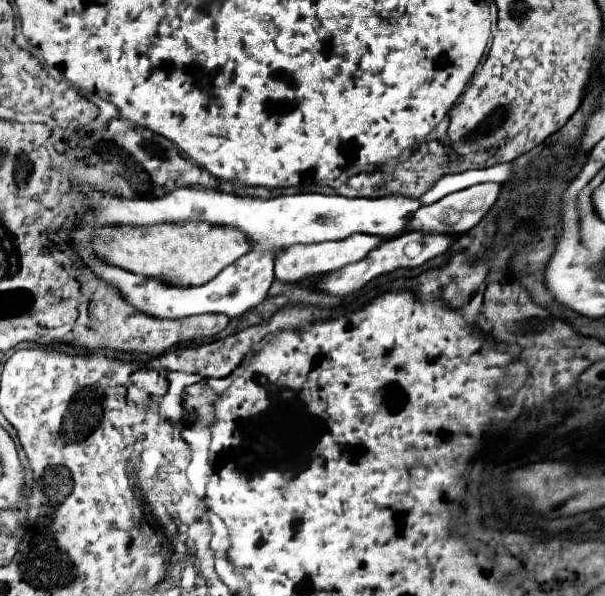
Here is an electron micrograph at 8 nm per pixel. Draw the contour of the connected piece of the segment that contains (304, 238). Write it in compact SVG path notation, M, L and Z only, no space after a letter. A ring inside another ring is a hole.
M496 164L484 170L466 170L460 174L448 174L436 180L430 190L426 190L420 198L408 198L408 196L382 196L382 198L346 198L346 196L324 196L324 194L294 194L294 196L278 196L272 200L262 198L240 198L232 194L224 194L218 190L194 190L194 188L178 188L162 198L154 200L124 200L118 196L112 196L108 200L96 202L84 218L78 222L76 230L70 234L74 250L80 254L80 258L108 284L120 290L124 300L128 300L132 306L136 306L140 312L154 316L154 318L186 318L194 314L206 314L206 312L222 312L230 318L236 318L244 314L246 310L258 306L272 284L272 268L276 254L284 248L296 246L296 244L318 244L326 240L344 240L350 234L374 234L374 236L400 236L406 228L408 220L420 206L434 204L436 200L448 196L450 192L464 190L474 184L482 182L506 182L510 178L512 164ZM180 220L208 220L208 224L224 224L232 228L240 228L250 238L250 252L246 252L240 260L224 268L218 276L214 276L210 282L202 286L192 288L176 288L174 284L164 284L156 278L136 276L134 272L124 272L122 268L116 268L112 264L104 264L96 254L90 250L88 240L92 238L92 232L98 224L132 224L132 226L144 226L144 224L176 224Z

